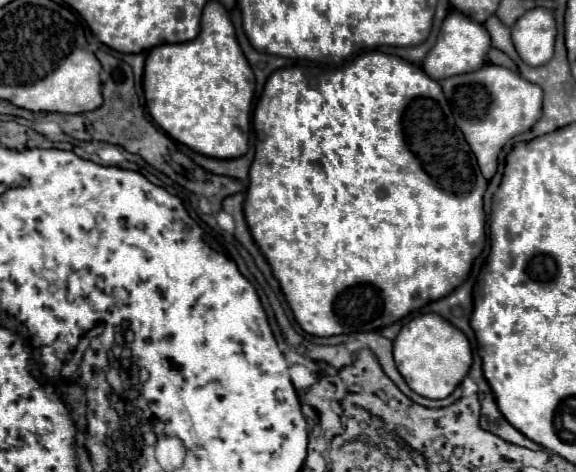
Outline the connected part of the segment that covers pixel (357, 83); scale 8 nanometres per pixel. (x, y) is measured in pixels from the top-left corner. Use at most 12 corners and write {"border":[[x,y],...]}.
{"border":[[274,72],[244,214],[304,332],[390,326],[486,244],[442,86]]}

